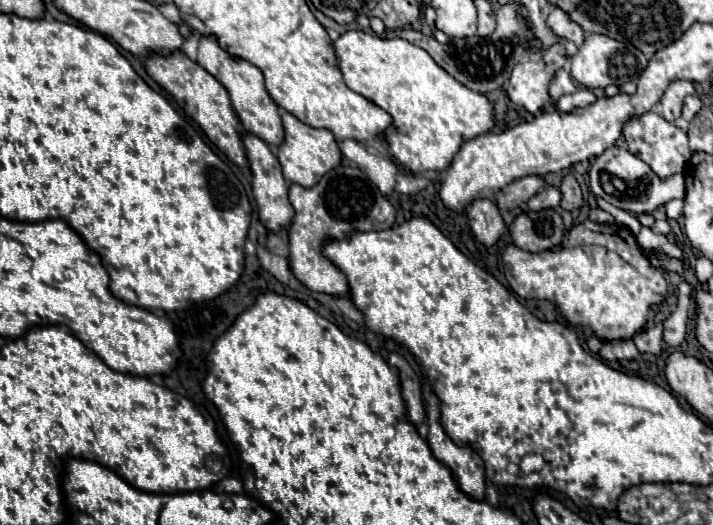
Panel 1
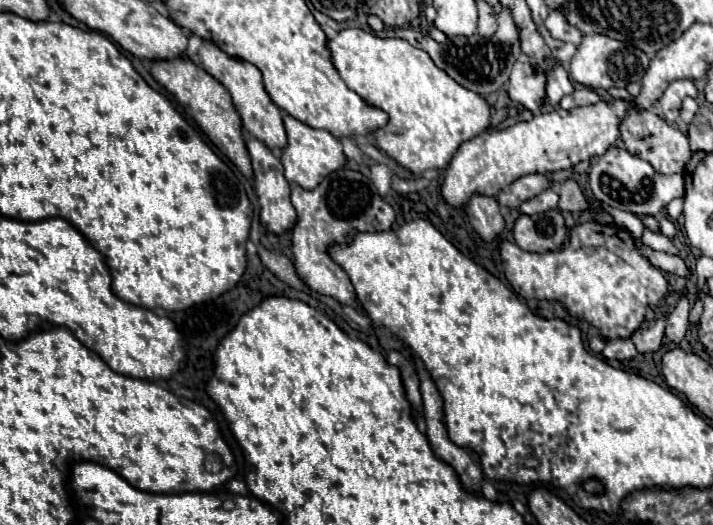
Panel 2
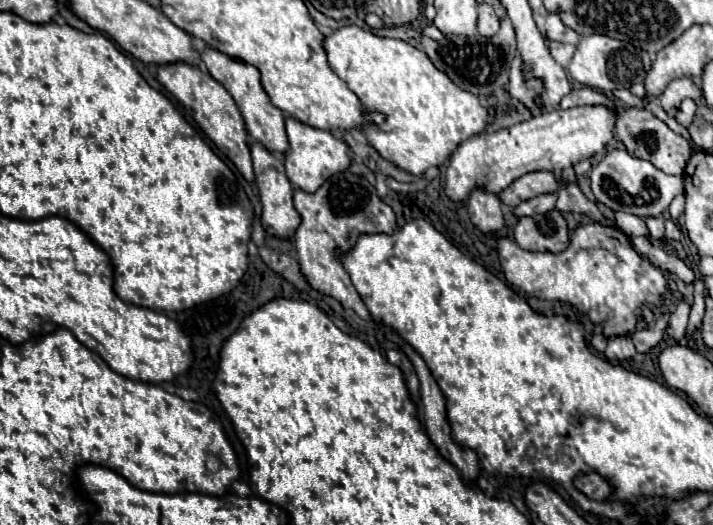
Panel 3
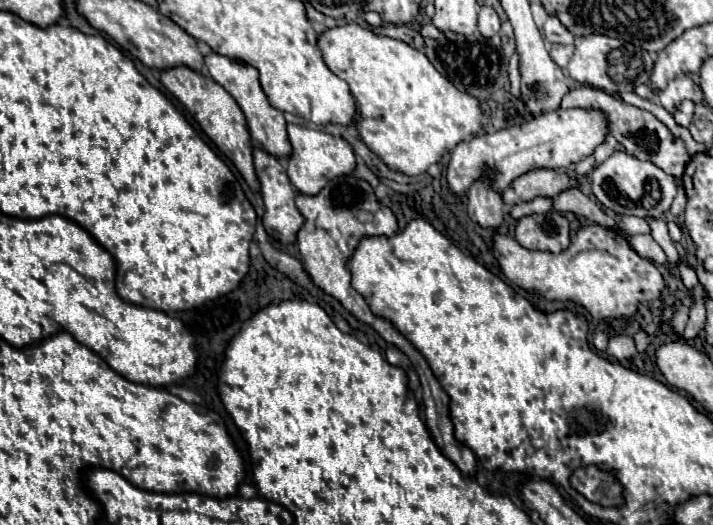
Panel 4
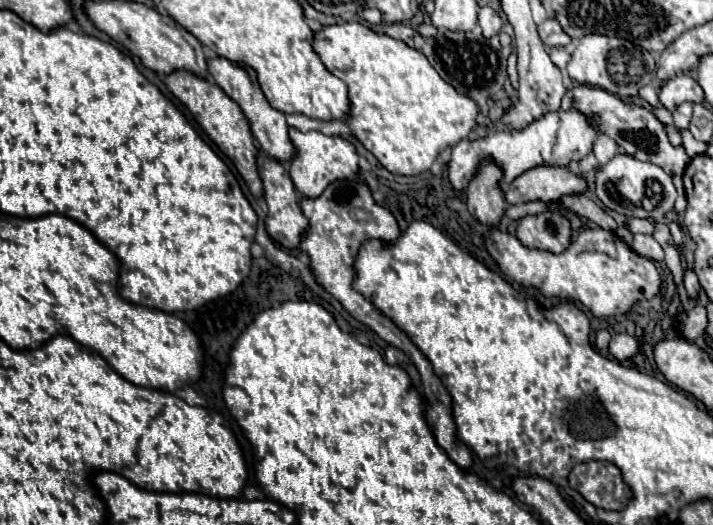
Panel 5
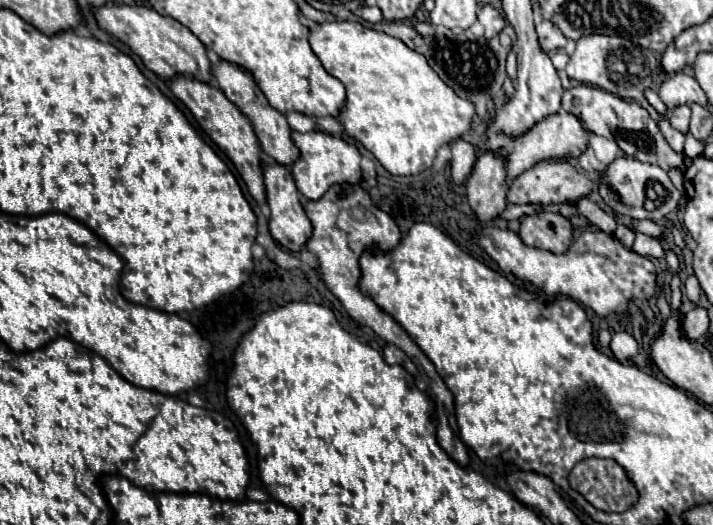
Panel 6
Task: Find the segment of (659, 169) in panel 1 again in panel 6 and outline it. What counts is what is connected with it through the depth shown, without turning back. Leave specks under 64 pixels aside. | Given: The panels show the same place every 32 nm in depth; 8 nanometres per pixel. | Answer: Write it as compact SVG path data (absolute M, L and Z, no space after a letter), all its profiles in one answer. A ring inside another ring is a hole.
M580 84L576 88L570 88L564 92L562 96L562 108L566 112L572 112L576 116L582 118L584 126L588 130L592 130L598 136L606 136L606 138L614 138L616 144L632 158L638 158L640 162L648 162L648 164L656 164L662 170L670 170L670 168L680 168L684 164L684 154L678 154L670 148L670 144L666 142L666 138L662 136L658 124L654 122L654 118L636 102L624 102L622 98L602 90L602 88L594 88L594 86L586 86Z

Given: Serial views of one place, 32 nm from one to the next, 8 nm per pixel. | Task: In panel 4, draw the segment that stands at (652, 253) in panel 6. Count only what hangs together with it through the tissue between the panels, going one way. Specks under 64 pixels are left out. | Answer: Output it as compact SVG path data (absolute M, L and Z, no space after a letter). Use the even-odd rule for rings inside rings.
M644 234L644 236L632 236L632 238L630 238L630 244L632 244L632 248L634 248L640 256L648 258L650 262L656 264L656 260L658 260L658 264L668 266L668 258L666 258L664 250L654 242L654 238L652 238L650 234Z

